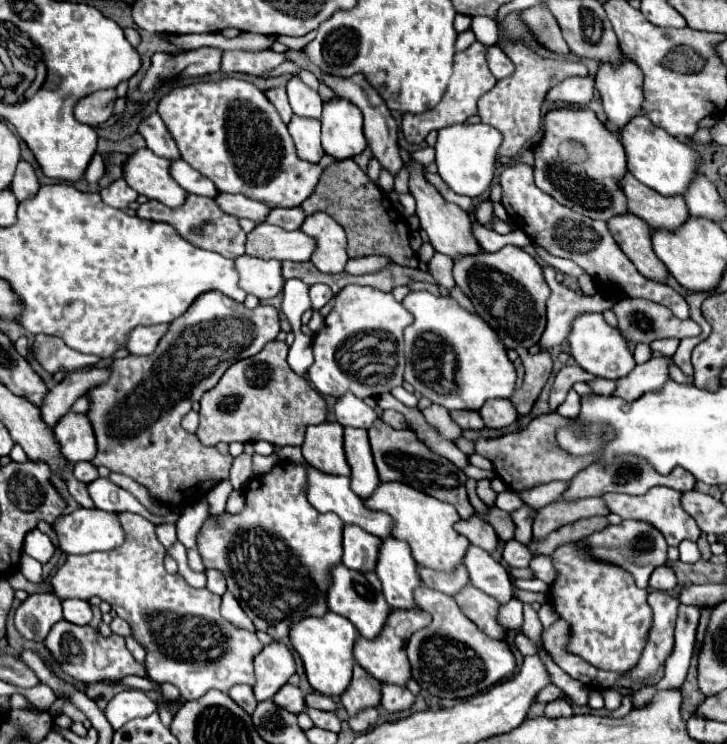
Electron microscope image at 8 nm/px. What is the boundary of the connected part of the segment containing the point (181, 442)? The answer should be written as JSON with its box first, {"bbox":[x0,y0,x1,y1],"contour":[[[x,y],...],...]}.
{"bbox":[88,290,280,506],"contour":[[[214,290],[196,298],[190,310],[176,318],[170,326],[172,328],[162,336],[158,348],[150,356],[130,354],[126,358],[114,360],[110,364],[110,380],[88,392],[88,418],[98,440],[98,454],[94,456],[92,464],[106,466],[112,472],[130,476],[168,506],[186,506],[204,498],[216,482],[228,478],[232,456],[222,456],[216,448],[198,442],[196,434],[190,434],[180,426],[182,418],[192,410],[192,402],[200,400],[206,390],[216,386],[220,376],[234,362],[258,354],[268,342],[272,342],[280,332],[280,320],[274,306],[258,304],[250,310],[242,302],[232,302],[232,298]]]}

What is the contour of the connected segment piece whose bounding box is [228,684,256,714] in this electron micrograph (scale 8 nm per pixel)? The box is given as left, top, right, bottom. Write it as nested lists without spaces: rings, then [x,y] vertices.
[[[240,684],[240,686],[234,686],[230,692],[228,692],[248,714],[254,712],[256,708],[256,700],[254,700],[254,694],[252,694],[252,688],[248,684]]]

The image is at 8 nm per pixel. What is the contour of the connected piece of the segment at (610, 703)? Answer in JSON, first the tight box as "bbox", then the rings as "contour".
{"bbox":[602,688,624,710],"contour":[[[610,688],[610,690],[604,690],[602,696],[604,696],[604,702],[606,702],[606,708],[608,708],[608,710],[616,710],[616,708],[620,706],[622,698],[624,698],[624,694],[620,694],[620,692],[612,690],[612,688]]]}

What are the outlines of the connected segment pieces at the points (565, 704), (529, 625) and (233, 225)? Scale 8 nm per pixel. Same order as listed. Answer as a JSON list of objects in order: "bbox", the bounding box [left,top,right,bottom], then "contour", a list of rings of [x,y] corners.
[{"bbox":[544,700,572,718],"contour":[[[552,700],[546,704],[544,714],[548,718],[560,718],[560,716],[572,716],[572,706],[568,700]]]},{"bbox":[522,604,542,642],"contour":[[[524,604],[524,624],[522,624],[522,634],[526,634],[530,640],[540,642],[542,634],[542,624],[538,620],[536,610],[530,604]]]},{"bbox":[136,194,246,258],"contour":[[[188,194],[186,202],[178,208],[168,208],[160,202],[148,200],[146,204],[142,204],[136,212],[136,216],[146,218],[146,220],[156,220],[156,222],[166,222],[172,224],[188,242],[192,242],[198,248],[204,250],[212,250],[218,252],[226,258],[236,258],[240,254],[244,254],[244,244],[246,244],[246,234],[238,224],[238,218],[232,214],[224,214],[216,202],[212,198],[204,198],[204,196],[196,196],[196,194]]]}]

